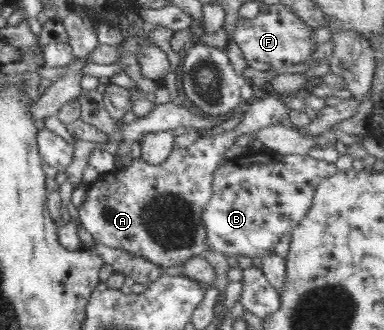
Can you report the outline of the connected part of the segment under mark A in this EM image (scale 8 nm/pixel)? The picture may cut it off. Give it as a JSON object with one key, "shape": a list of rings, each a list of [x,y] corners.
{"shape":[[[272,96],[251,101],[250,110],[233,130],[211,138],[199,138],[188,148],[178,148],[162,164],[149,164],[143,158],[136,158],[132,166],[114,169],[100,175],[87,189],[86,198],[79,206],[78,214],[82,228],[91,234],[96,243],[109,248],[124,250],[133,256],[140,256],[160,267],[183,266],[194,256],[202,255],[209,249],[207,232],[202,223],[202,212],[212,198],[213,183],[220,161],[226,158],[226,152],[235,145],[235,139],[244,134],[253,134],[262,128],[281,125],[283,120],[290,120],[291,110]]]}

